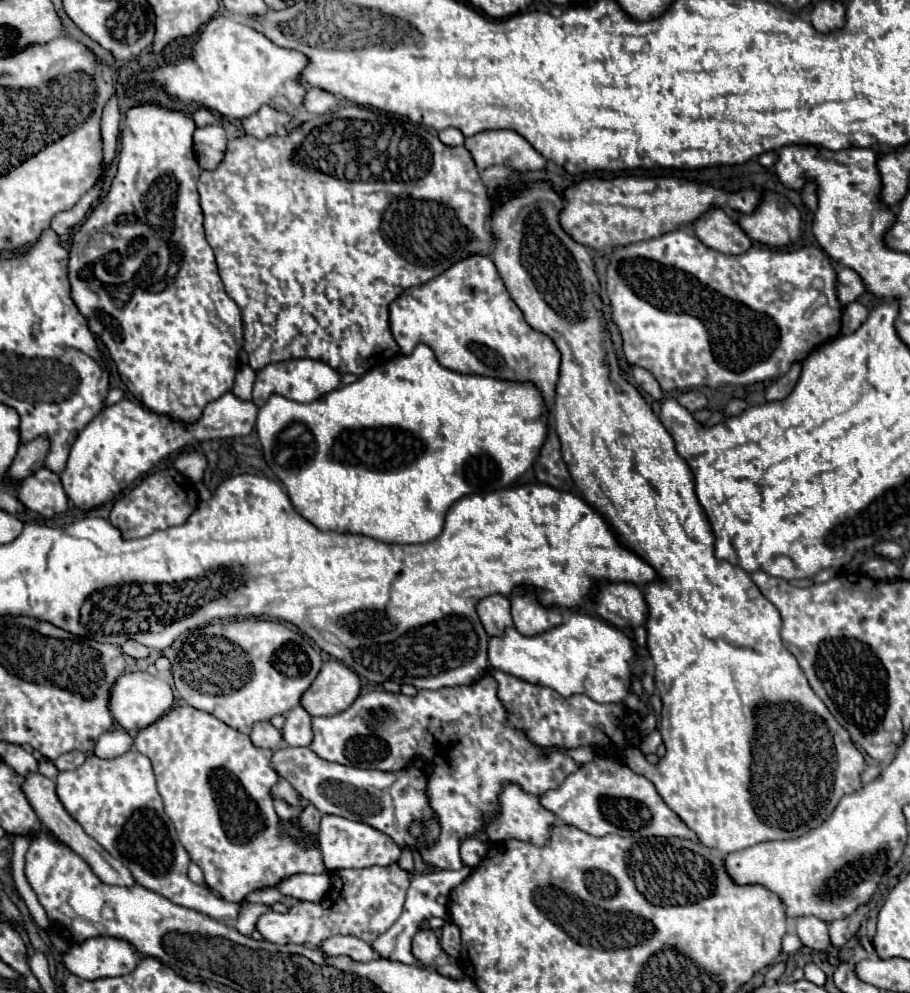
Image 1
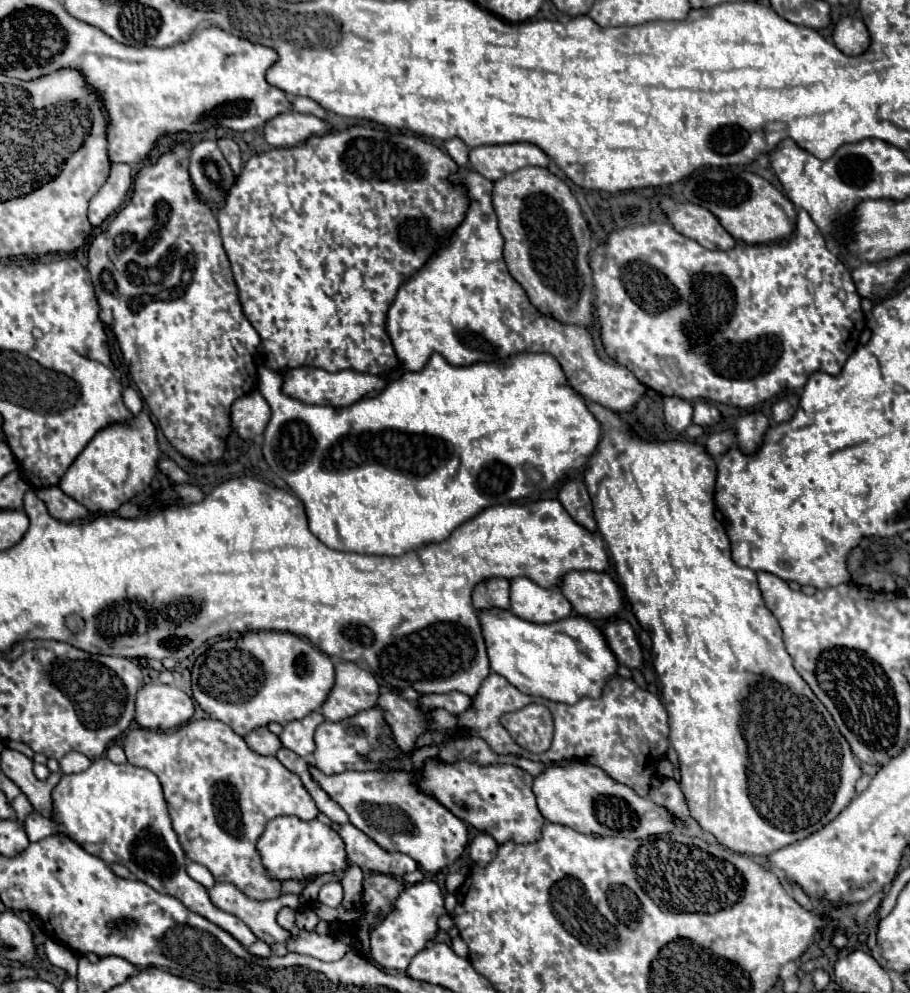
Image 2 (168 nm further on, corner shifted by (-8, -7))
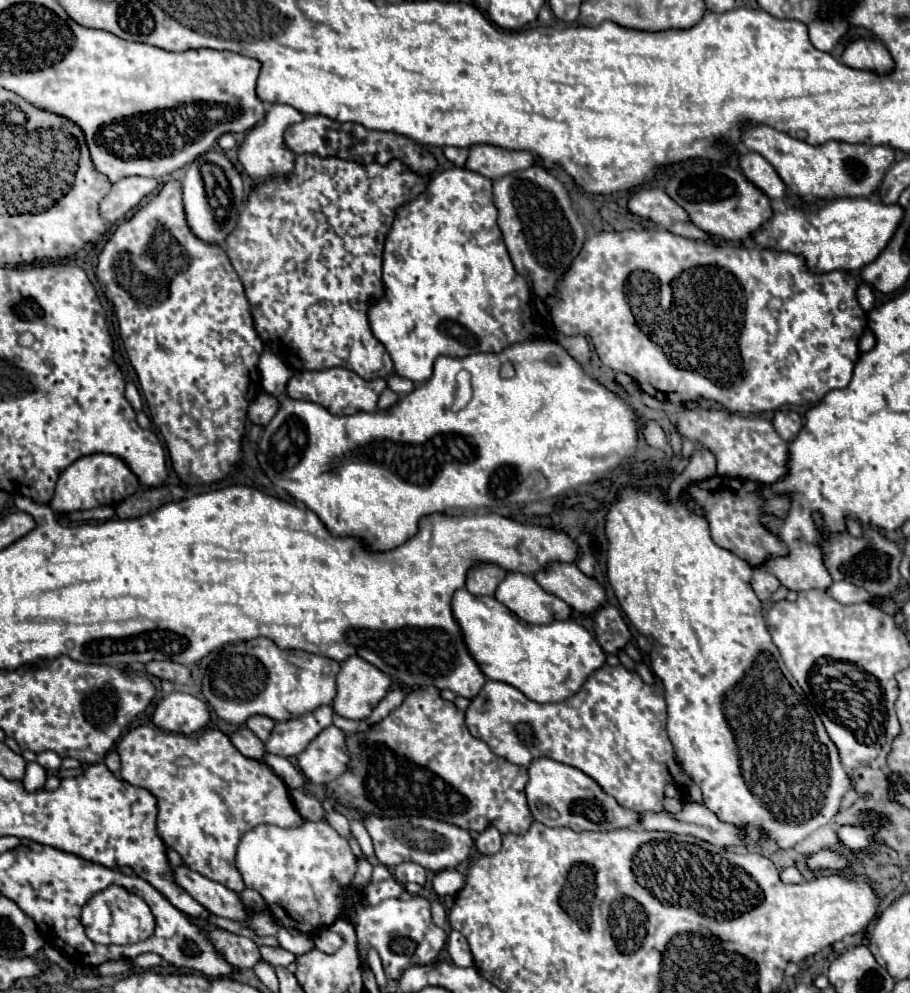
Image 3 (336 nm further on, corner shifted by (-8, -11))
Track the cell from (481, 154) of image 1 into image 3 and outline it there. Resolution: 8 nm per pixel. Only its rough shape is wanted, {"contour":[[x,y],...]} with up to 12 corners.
{"contour":[[491,144],[469,148],[465,168],[497,180],[533,166],[531,152]]}

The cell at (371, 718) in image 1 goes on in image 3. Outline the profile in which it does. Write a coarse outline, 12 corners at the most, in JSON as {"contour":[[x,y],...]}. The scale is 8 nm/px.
{"contour":[[329,726],[297,756],[311,784],[345,772],[345,732]]}

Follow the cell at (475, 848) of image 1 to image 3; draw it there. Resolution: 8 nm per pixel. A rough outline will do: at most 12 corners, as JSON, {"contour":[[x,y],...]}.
{"contour":[[495,826],[479,834],[475,846],[481,854],[501,850],[501,834]]}

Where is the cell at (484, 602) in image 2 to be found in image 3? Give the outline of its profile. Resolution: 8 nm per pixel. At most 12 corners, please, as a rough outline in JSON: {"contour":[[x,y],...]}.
{"contour":[[475,564],[467,572],[471,594],[493,596],[505,570],[497,564]]}

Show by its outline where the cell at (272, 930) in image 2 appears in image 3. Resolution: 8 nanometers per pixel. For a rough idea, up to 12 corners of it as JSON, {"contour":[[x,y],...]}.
{"contour":[[187,866],[173,880],[211,914],[245,920],[239,894]]}

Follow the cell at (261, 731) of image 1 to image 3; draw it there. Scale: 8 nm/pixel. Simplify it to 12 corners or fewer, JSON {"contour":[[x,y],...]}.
{"contour":[[239,728],[231,744],[247,758],[261,760],[265,744],[249,730]]}

